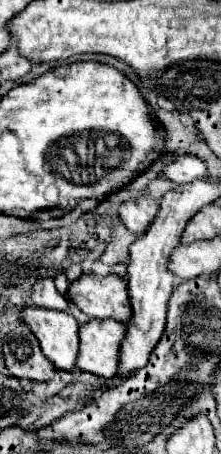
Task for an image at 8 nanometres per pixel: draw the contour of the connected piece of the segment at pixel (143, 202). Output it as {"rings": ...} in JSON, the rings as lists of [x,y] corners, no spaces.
{"rings":[[[141,197],[141,199],[129,199],[121,205],[119,215],[121,215],[121,223],[135,235],[143,235],[145,227],[149,227],[149,223],[153,223],[153,219],[157,217],[157,211],[161,207],[151,199],[151,197]]]}

